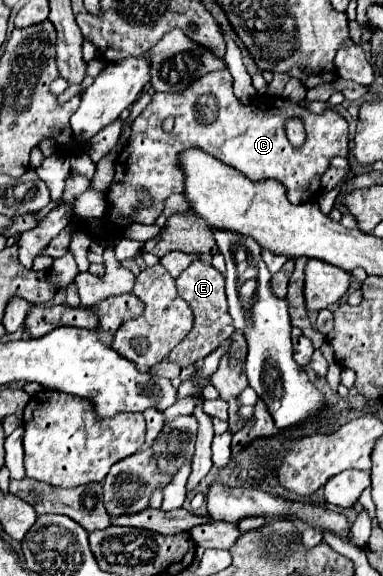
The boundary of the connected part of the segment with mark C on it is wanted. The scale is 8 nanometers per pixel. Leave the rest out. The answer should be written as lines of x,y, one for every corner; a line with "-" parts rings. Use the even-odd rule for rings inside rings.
228,69
206,73
184,91
154,93
148,107
140,117
136,117
130,139
118,159
124,173
116,173
106,191
108,211
100,221
96,237
102,237
102,229
104,237
112,237
116,231
124,229
124,221
154,225
164,211
166,199
174,193
184,193
184,171
178,163
184,149
202,149
218,161
234,167
250,181
276,179
286,187
288,201
292,205
300,205
316,199
320,193
320,177
328,169
330,159
336,155
348,157
348,145
348,123
334,109
326,109
322,115
316,115
296,103
270,95
256,97
250,105
242,105
232,93
-
166,117
176,119
170,133
162,129
162,121
-
292,117
298,117
304,123
306,141
302,147
292,147
284,137
284,123
-
138,191
144,191
150,203
142,203
138,199

